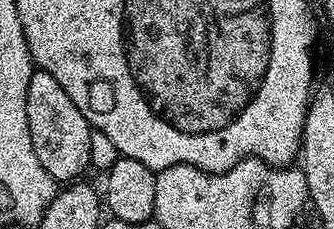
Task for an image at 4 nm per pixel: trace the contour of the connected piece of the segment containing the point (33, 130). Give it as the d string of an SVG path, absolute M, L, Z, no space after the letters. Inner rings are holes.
M33 71L30 87L26 89L26 122L30 126L30 142L42 170L57 182L76 182L84 171L90 168L90 134L93 127L88 123L82 110L70 102L70 94L58 86L50 74Z

